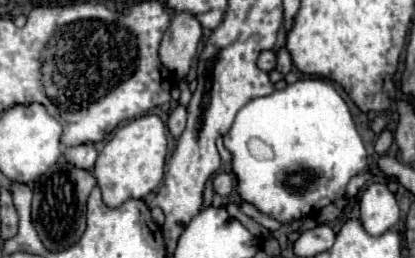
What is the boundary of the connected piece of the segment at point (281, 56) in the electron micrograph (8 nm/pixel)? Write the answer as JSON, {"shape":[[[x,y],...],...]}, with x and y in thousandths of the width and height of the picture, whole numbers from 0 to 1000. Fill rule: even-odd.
{"shape":[[[680,182],[680,190],[670,198],[670,252],[665,252],[665,267],[670,267],[680,291],[689,291],[694,275],[704,275],[704,213],[699,213],[699,198],[694,198],[689,182]]]}

